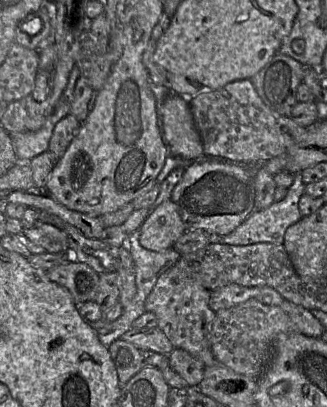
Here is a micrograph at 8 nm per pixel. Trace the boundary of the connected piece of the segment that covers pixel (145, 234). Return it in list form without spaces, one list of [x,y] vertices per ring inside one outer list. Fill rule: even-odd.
[[[168,199],[152,208],[139,231],[140,245],[147,250],[158,252],[172,248],[186,229],[178,205]]]

